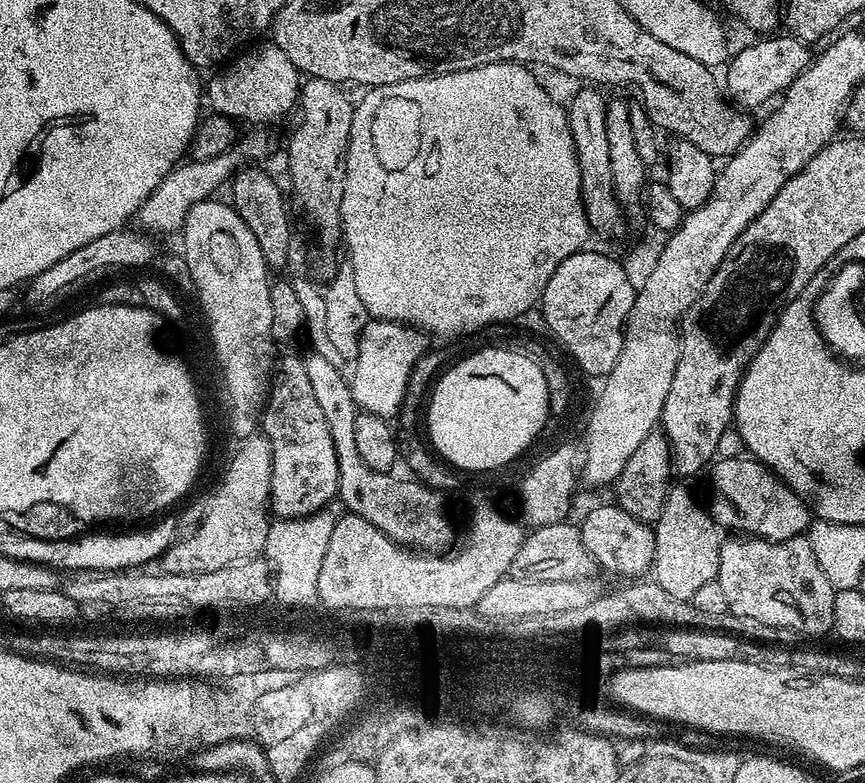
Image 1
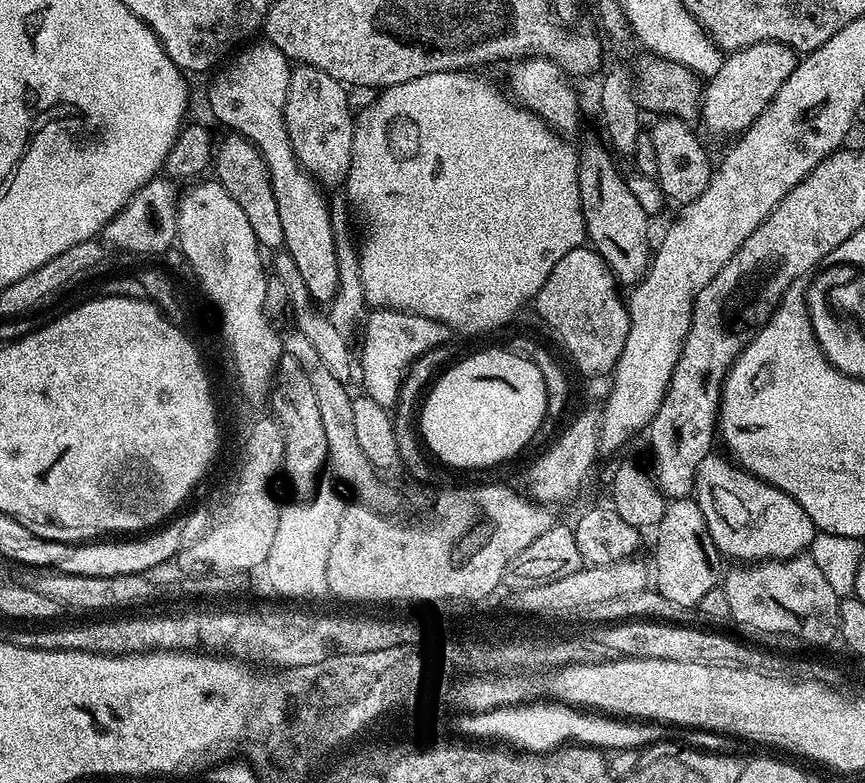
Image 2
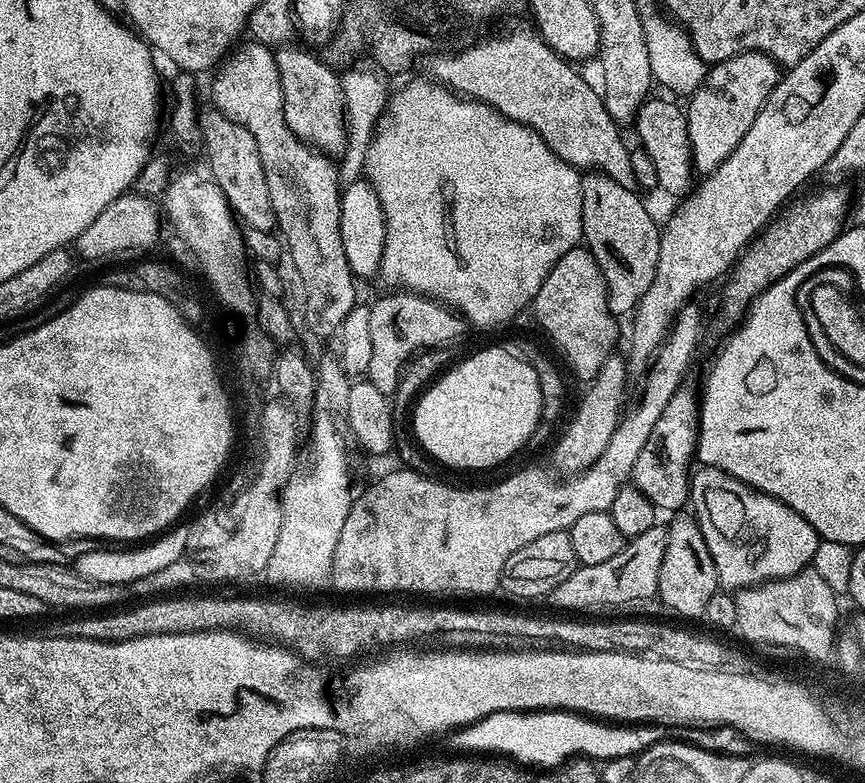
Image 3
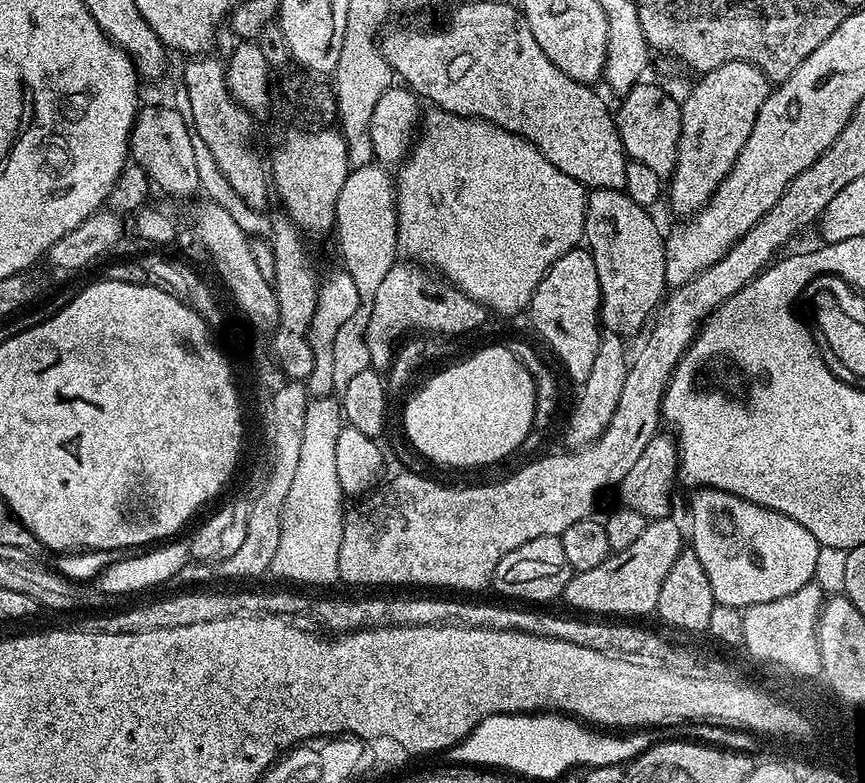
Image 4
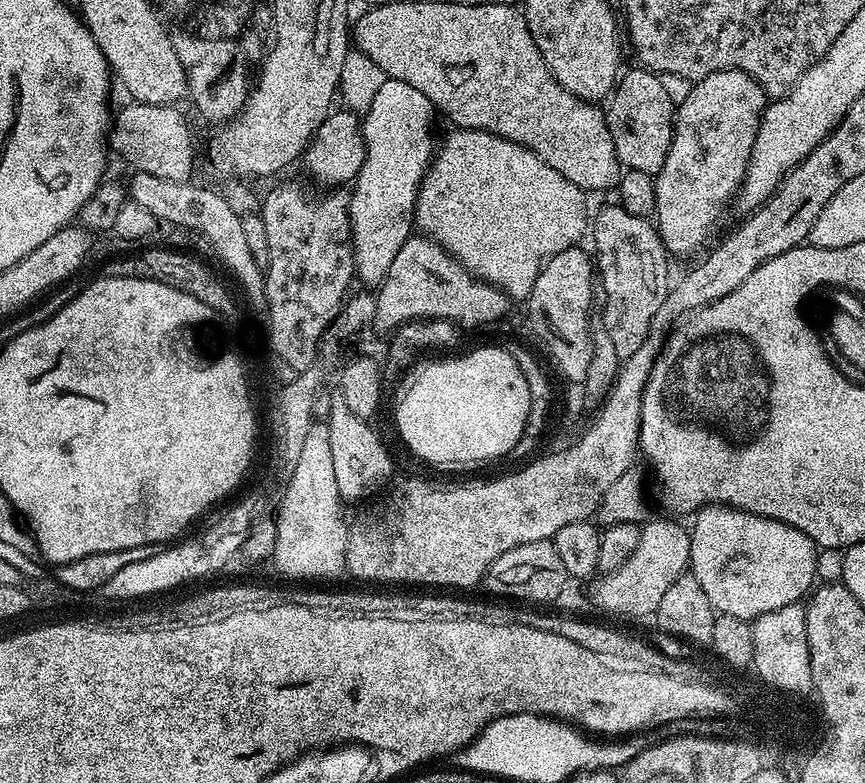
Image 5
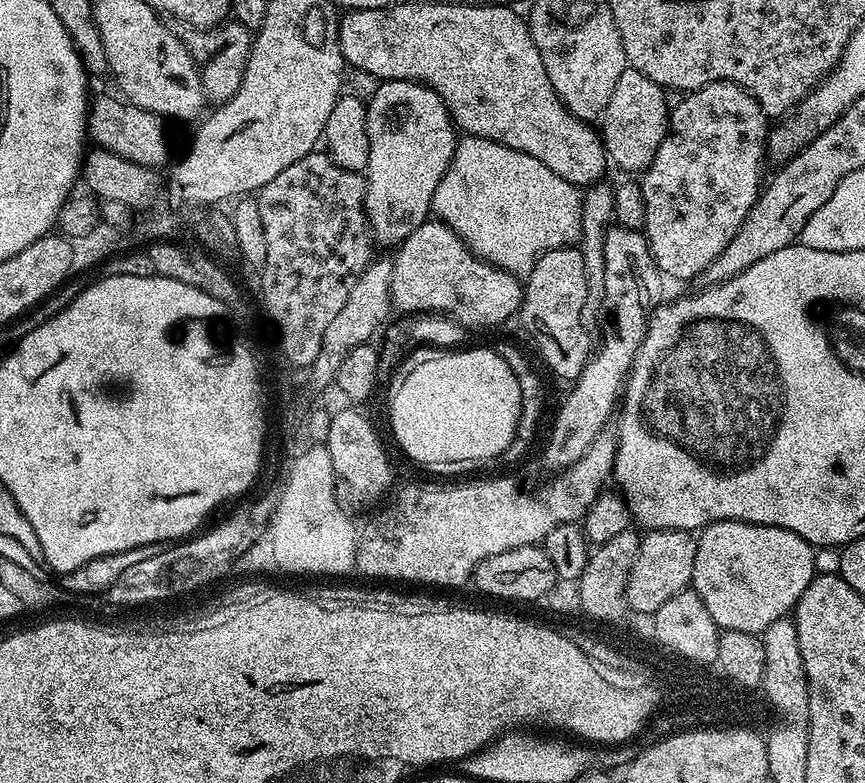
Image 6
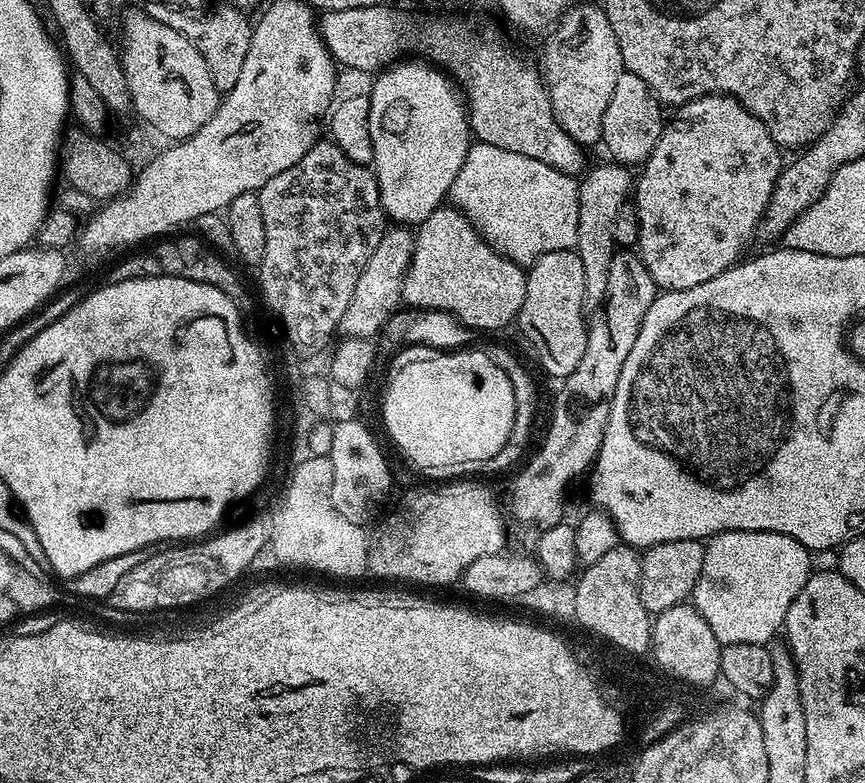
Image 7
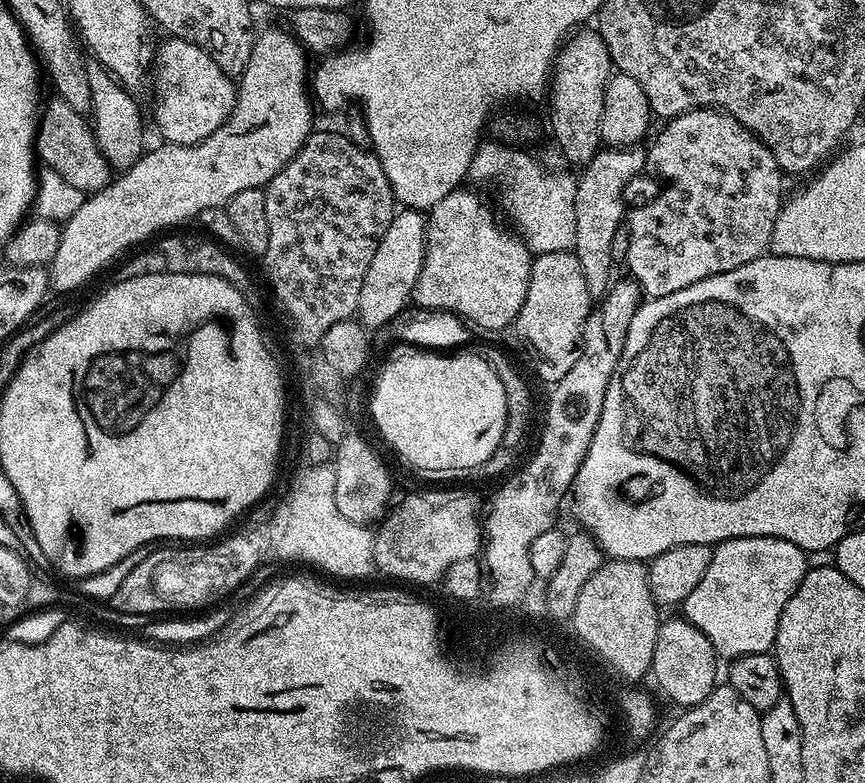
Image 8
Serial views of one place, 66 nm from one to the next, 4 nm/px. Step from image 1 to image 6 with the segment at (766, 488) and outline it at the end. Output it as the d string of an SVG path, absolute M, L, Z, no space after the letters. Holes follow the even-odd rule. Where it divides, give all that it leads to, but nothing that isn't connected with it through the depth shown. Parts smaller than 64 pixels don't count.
M719 520L702 529L696 545L698 554L694 556L691 587L702 598L702 602L706 602L706 610L710 610L710 618L714 618L716 627L726 632L742 630L746 634L762 634L770 625L785 619L795 609L800 595L806 586L810 586L812 577L817 575L813 545L798 534L778 526Z

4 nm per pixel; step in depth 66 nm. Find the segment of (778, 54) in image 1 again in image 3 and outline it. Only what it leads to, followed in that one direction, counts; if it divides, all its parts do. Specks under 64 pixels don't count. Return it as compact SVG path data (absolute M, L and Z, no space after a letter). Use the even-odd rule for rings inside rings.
M743 52L709 67L703 82L686 104L692 167L697 173L718 170L718 166L730 158L742 138L746 138L746 130L750 130L758 110L762 110L766 98L770 98L781 79L781 65L765 52Z

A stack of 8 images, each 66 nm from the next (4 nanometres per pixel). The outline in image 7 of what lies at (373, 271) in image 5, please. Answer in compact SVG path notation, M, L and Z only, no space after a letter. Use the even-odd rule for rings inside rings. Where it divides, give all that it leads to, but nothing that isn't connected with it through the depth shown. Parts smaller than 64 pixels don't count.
M396 62L392 64L373 79L377 80L373 82L372 90L370 90L368 128L373 142L373 158L370 164L376 173L380 201L384 207L385 217L400 226L419 226L423 220L430 218L430 214L434 214L436 208L441 207L445 203L450 186L454 182L454 178L458 178L458 170L462 170L462 162L466 158L468 149L474 143L474 137L468 124L468 110L465 107L465 98L458 91L457 85L450 79L449 73L433 66L431 63L428 63L429 65L404 63Z

